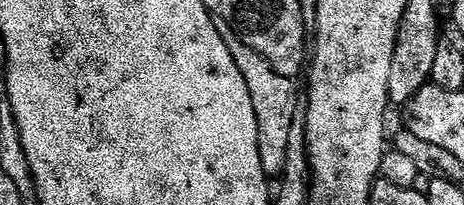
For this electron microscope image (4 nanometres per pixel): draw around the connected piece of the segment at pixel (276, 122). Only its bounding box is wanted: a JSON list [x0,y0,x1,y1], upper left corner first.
[221,28,300,177]

